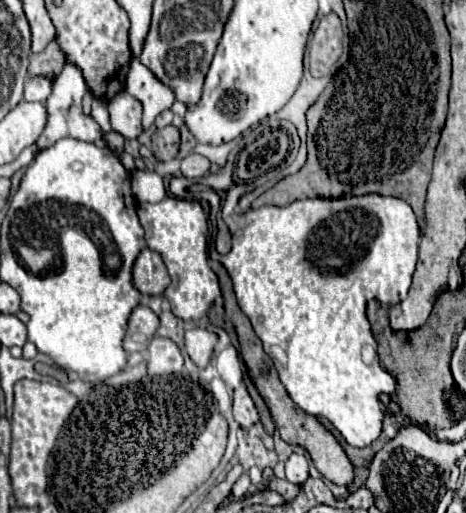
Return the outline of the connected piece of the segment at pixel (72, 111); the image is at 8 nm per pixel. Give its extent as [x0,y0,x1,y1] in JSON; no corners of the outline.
[36,63,100,149]

